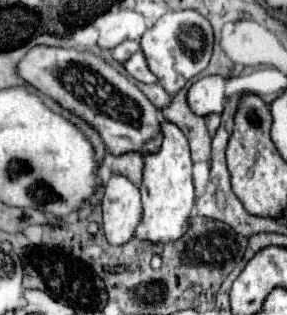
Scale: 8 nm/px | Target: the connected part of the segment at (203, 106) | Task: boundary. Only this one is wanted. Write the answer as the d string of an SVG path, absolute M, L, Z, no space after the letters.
M207 76L197 80L187 94L187 102L191 110L199 116L207 114L221 114L225 104L225 82L223 76Z

